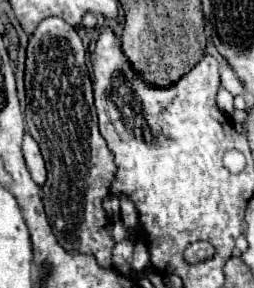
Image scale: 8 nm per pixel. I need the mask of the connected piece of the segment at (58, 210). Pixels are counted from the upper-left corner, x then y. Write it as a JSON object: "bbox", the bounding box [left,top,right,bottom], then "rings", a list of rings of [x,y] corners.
{"bbox":[24,17,116,269],"rings":[[[48,17],[40,21],[34,33],[28,37],[24,77],[26,125],[30,129],[30,135],[38,141],[48,169],[46,183],[42,185],[42,201],[52,233],[68,253],[92,253],[96,255],[100,267],[112,269],[112,247],[116,245],[116,241],[112,239],[112,221],[106,217],[102,201],[110,195],[110,185],[116,179],[116,163],[112,151],[108,149],[104,137],[98,131],[92,81],[86,69],[86,49],[82,45],[80,35],[76,33],[76,27],[68,25],[60,17]]]}

